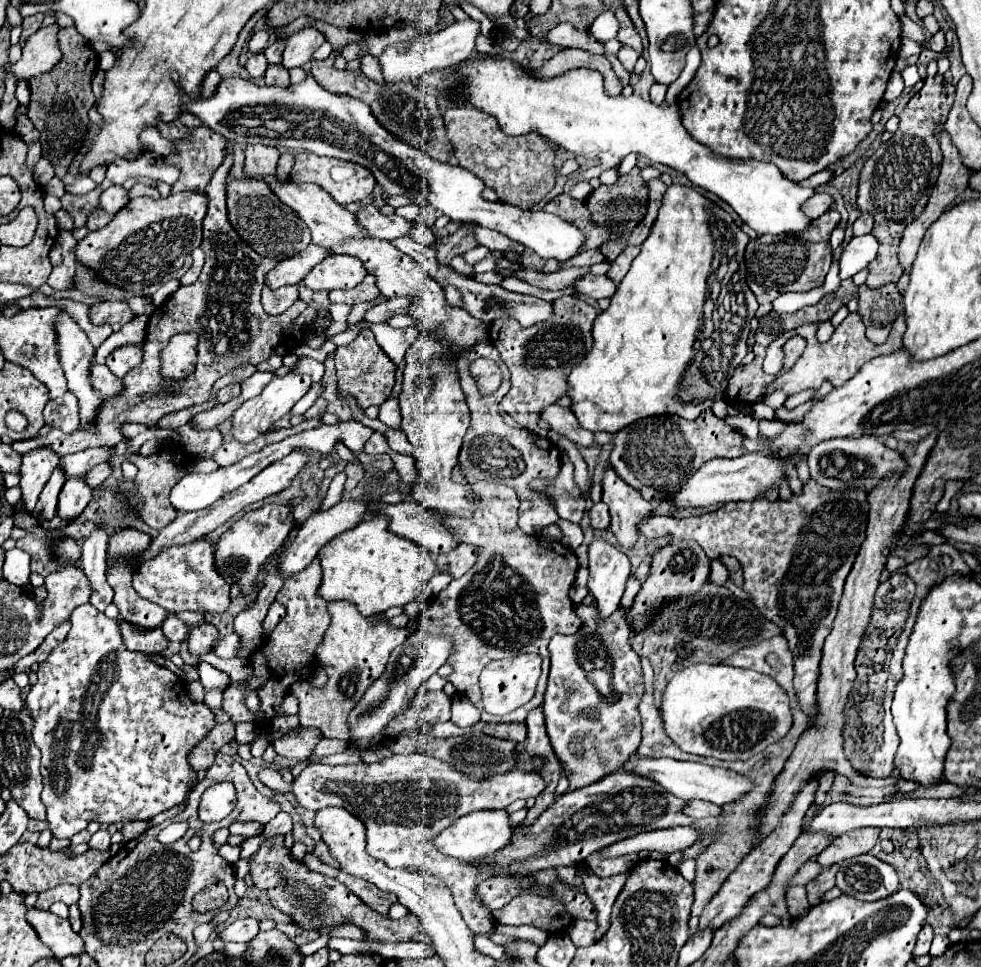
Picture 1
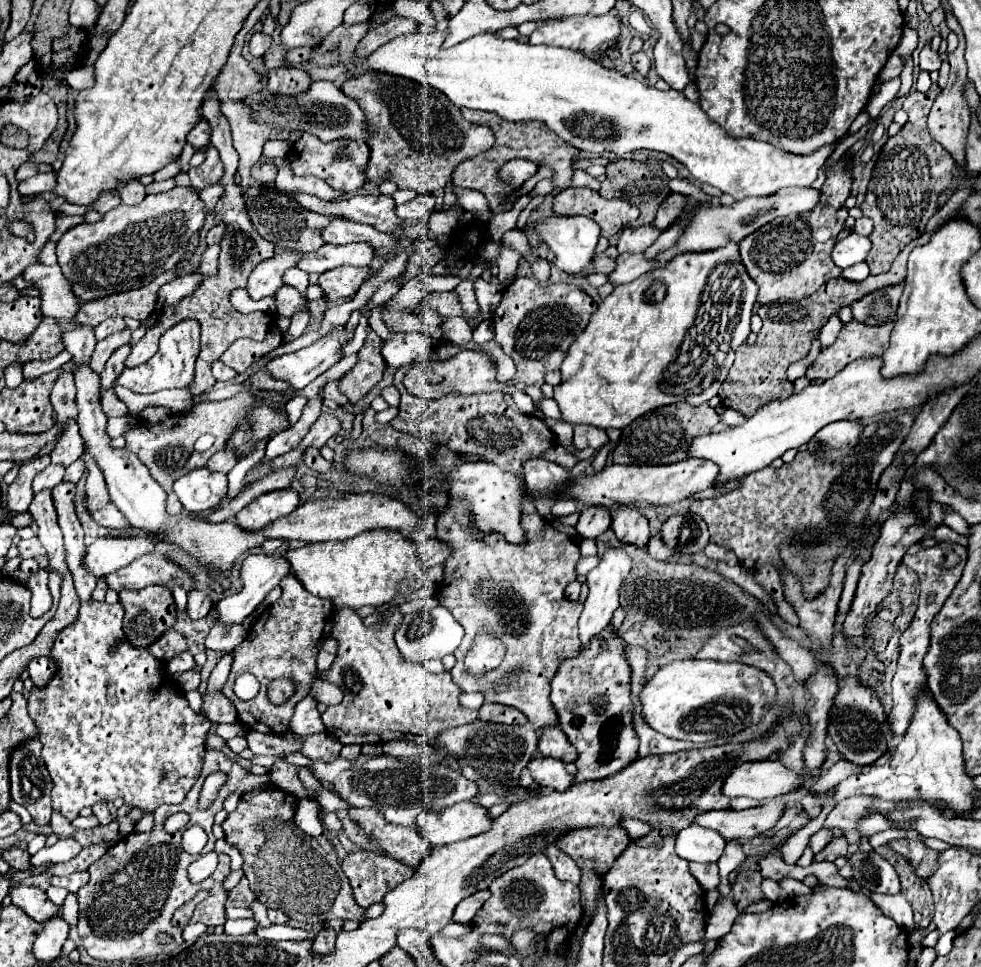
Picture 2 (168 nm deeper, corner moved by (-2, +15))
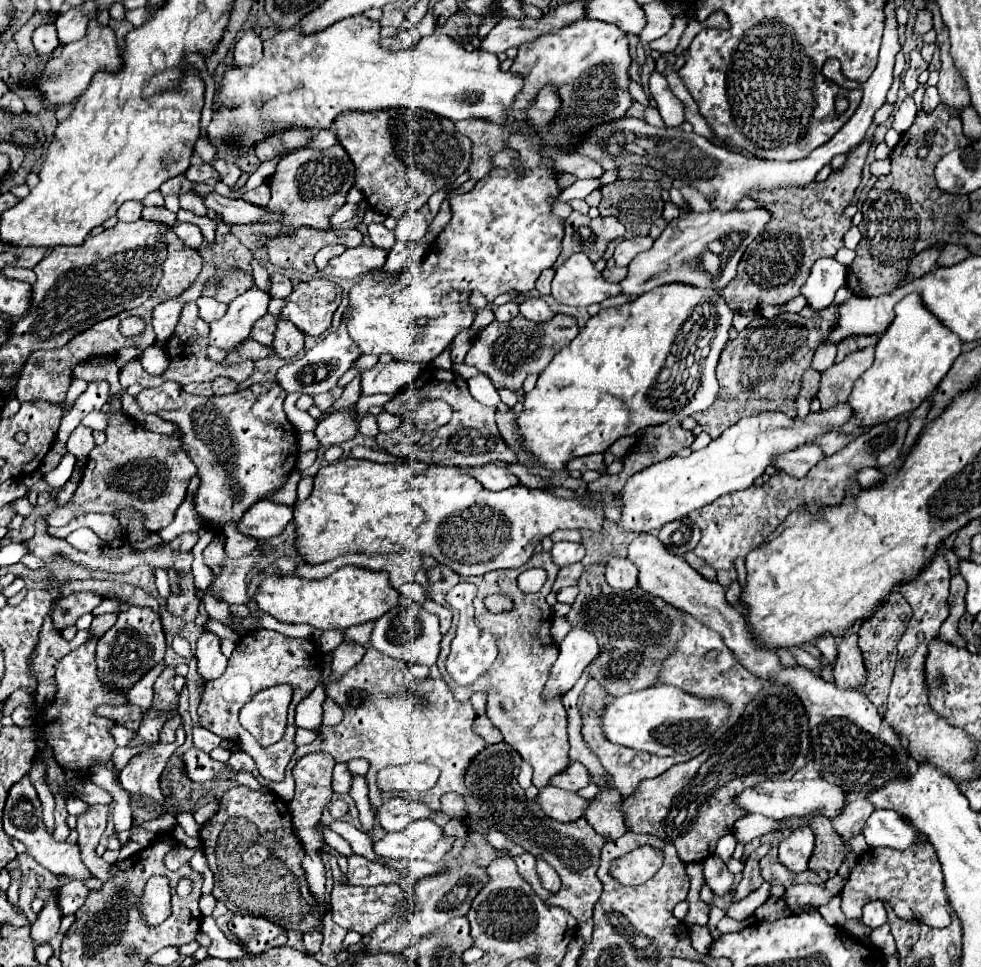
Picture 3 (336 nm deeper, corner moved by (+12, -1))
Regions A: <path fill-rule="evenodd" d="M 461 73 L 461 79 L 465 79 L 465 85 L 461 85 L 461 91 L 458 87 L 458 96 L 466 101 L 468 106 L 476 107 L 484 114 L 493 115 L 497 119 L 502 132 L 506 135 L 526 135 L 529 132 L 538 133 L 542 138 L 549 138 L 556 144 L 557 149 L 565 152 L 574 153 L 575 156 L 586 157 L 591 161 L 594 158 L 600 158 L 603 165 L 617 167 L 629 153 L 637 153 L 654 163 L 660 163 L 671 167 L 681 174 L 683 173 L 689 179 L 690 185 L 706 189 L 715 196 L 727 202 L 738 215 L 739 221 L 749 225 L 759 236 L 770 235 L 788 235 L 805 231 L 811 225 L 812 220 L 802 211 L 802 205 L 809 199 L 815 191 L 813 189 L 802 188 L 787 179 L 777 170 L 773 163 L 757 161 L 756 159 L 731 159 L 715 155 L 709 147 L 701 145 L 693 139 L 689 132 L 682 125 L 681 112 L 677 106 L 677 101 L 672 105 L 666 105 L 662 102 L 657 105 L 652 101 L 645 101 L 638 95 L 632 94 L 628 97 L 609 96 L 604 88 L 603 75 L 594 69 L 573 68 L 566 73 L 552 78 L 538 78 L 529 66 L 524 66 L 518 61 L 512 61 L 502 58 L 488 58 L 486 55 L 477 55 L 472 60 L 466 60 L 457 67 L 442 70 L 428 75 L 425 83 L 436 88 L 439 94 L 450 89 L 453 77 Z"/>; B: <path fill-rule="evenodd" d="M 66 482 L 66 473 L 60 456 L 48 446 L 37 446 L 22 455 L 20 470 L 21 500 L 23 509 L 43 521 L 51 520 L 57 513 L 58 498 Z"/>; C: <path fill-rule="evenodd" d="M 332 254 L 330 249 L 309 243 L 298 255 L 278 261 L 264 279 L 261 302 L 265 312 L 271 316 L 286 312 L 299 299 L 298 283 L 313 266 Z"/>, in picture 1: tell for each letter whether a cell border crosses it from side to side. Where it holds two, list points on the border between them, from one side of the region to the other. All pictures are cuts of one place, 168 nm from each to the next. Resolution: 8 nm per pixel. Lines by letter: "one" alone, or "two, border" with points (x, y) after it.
A: one
B: two, border (59, 463), (51, 471), (50, 477), (42, 486), (32, 511)
C: two, border (264, 284), (268, 283), (274, 289), (291, 283), (296, 285)

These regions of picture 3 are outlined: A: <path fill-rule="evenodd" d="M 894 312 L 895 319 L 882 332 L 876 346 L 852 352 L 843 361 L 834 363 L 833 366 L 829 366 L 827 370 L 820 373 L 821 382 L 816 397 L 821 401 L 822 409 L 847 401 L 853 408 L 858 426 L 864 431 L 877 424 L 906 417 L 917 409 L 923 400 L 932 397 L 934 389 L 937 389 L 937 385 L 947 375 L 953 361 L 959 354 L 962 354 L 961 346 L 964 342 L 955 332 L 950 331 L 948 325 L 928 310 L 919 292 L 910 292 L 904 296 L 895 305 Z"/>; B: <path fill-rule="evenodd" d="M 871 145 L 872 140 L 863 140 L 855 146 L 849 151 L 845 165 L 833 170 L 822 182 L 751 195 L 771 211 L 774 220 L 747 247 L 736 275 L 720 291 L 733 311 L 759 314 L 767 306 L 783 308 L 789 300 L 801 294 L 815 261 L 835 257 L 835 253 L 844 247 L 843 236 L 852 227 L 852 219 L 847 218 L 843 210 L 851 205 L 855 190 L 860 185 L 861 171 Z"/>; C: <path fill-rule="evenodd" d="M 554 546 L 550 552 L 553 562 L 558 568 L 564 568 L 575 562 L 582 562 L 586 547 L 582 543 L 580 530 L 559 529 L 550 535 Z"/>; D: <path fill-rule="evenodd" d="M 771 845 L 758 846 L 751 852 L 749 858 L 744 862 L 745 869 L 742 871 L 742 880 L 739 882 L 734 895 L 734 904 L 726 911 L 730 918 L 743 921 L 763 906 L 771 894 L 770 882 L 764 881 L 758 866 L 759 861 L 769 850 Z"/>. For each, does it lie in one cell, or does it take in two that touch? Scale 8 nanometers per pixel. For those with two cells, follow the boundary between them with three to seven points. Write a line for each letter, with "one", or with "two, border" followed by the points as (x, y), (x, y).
A: two, border (874, 347), (872, 363), (854, 382), (846, 400)
B: one
C: two, border (581, 542), (561, 540), (554, 543)
D: two, border (764, 881), (759, 887), (734, 901)

